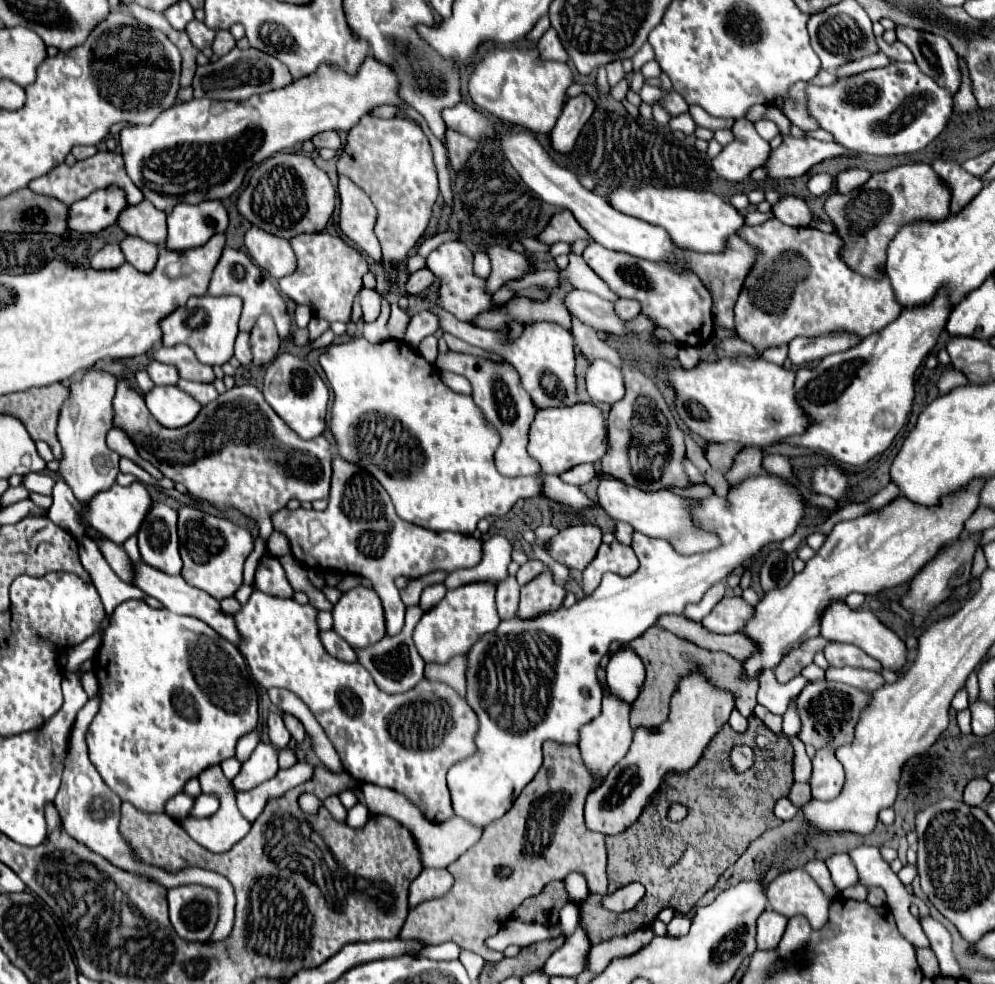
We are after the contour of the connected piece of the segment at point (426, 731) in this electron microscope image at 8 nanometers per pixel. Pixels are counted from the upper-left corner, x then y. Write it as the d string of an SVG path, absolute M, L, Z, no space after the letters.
M260 590L252 592L250 600L234 614L234 624L240 632L238 650L246 658L254 680L264 688L278 686L300 696L336 748L344 770L358 782L386 786L408 796L430 822L444 822L452 818L454 810L446 786L446 772L454 762L468 758L474 752L472 738L474 730L478 730L474 712L466 706L462 696L454 694L450 686L440 686L438 682L422 680L414 690L392 696L378 690L364 666L336 660L322 648L316 630L316 614L318 610L310 604L302 606L292 598L276 598Z

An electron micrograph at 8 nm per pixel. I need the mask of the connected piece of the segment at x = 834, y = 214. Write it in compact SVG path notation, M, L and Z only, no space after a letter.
M906 164L888 172L872 174L870 180L848 192L830 194L826 212L844 242L844 260L862 276L878 278L878 266L886 262L886 250L898 228L912 220L942 220L950 214L950 188L938 178L930 164Z

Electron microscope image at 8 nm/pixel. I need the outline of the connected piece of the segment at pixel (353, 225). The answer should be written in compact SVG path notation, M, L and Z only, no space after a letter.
M338 174L340 194L340 228L356 244L358 250L366 252L372 260L380 262L380 246L374 234L376 210L364 190L360 190L350 178Z

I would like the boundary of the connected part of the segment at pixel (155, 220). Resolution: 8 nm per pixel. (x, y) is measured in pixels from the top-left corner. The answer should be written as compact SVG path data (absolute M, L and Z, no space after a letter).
M148 200L132 204L126 210L122 210L122 216L118 216L118 226L126 234L146 238L148 242L166 242L166 212L158 210Z

